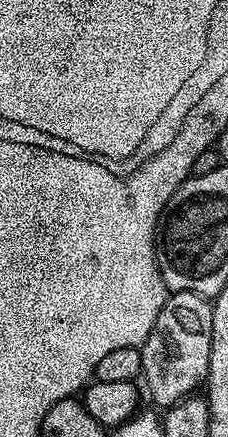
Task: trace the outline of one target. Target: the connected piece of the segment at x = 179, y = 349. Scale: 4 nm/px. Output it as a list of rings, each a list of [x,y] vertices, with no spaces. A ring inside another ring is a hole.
[[[170,293],[156,327],[140,346],[142,350],[142,377],[150,397],[161,407],[169,407],[191,396],[208,375],[208,346],[212,344],[211,302],[195,293]]]

